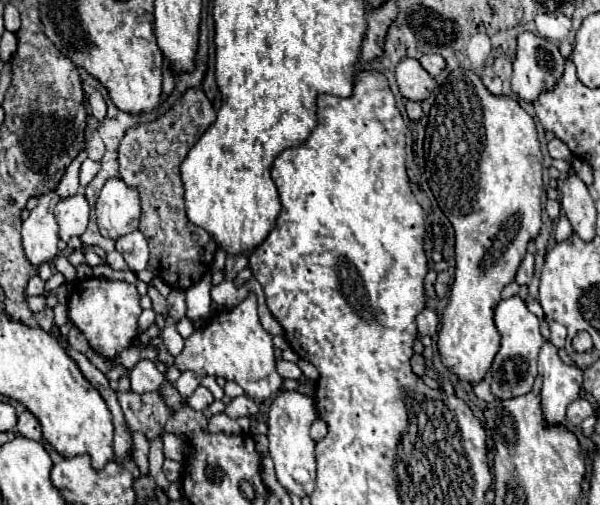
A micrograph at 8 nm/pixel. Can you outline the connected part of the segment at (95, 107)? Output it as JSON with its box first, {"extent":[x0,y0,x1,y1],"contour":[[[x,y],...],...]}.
{"extent":[88,90,106,120],"contour":[[[98,90],[90,96],[88,110],[90,110],[90,114],[92,114],[96,120],[102,120],[102,116],[106,116],[106,102],[104,102],[104,98],[102,98],[102,94],[100,94]]]}

